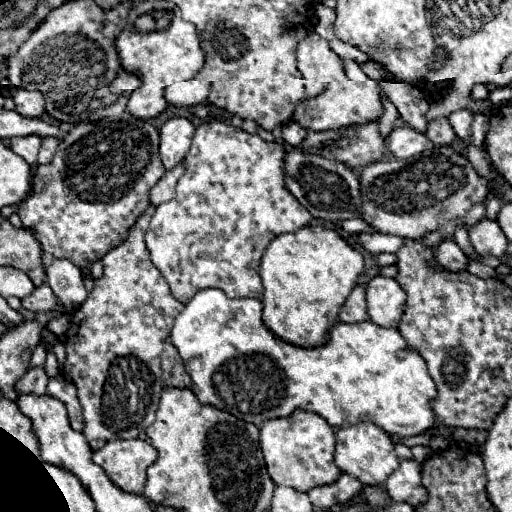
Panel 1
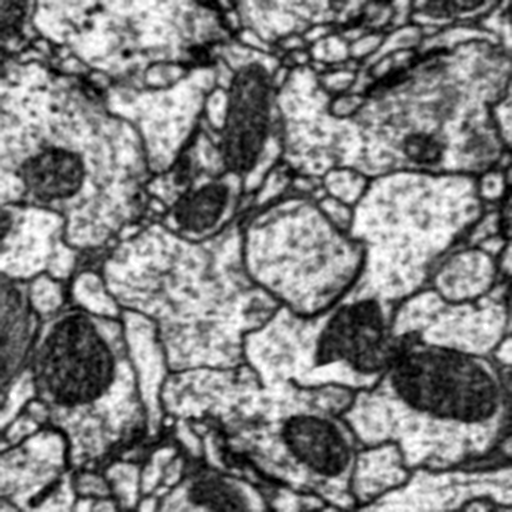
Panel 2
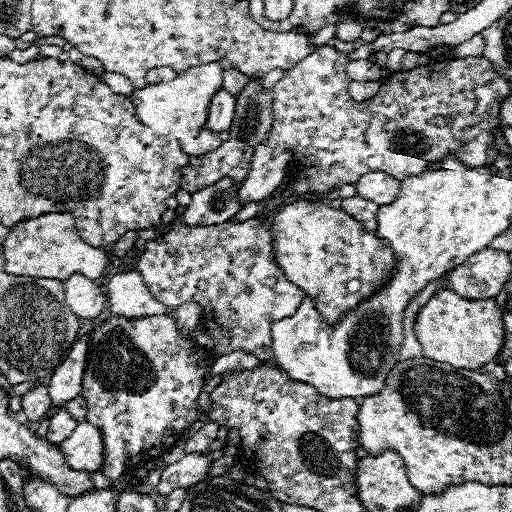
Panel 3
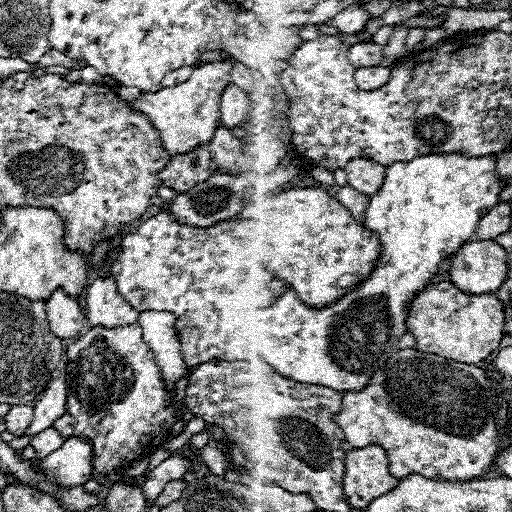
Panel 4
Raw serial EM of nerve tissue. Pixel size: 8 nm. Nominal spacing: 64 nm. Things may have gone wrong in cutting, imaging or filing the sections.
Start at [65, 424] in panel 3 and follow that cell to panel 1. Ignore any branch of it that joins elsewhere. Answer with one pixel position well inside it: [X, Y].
[26, 149]

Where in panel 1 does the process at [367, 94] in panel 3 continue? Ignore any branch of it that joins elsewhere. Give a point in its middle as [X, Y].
[449, 255]

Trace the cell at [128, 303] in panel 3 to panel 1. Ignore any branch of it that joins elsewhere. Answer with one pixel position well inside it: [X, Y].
[176, 134]

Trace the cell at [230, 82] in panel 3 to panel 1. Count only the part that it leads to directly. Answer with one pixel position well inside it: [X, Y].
[439, 132]

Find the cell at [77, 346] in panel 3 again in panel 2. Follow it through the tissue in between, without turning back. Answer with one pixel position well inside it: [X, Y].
[18, 396]

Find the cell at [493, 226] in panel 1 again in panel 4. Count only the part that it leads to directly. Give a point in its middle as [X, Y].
[364, 55]

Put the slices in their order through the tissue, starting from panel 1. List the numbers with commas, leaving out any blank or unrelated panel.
1, 2, 4, 3

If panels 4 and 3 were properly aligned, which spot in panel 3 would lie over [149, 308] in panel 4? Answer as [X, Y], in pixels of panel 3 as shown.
[173, 299]

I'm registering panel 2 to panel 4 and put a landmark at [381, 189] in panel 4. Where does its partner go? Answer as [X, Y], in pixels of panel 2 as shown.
[367, 199]

